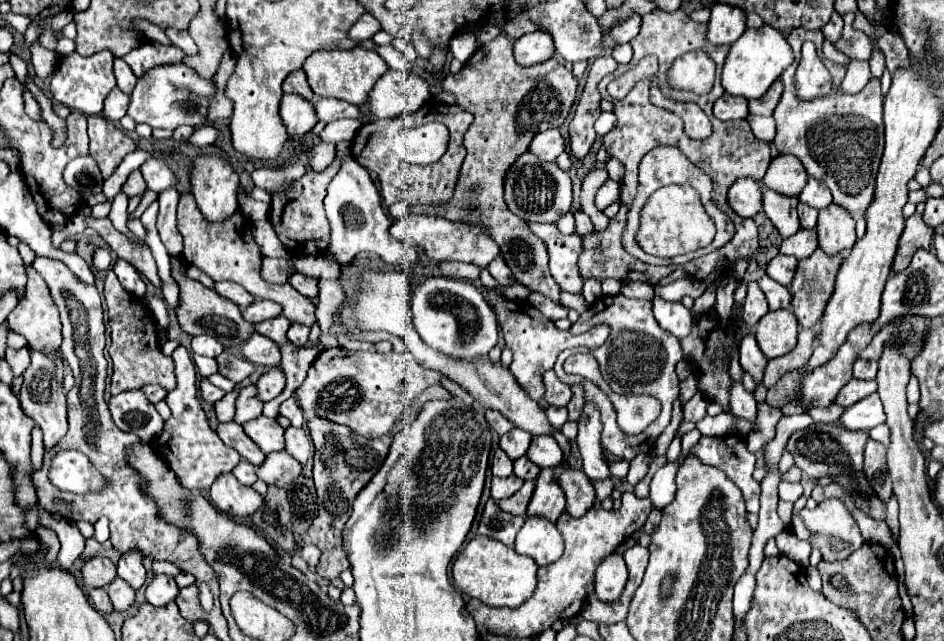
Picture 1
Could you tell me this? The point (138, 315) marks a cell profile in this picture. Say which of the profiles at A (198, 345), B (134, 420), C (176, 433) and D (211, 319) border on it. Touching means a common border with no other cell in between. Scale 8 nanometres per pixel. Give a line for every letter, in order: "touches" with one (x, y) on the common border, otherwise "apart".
A: apart
B: touches (126, 391)
C: touches (174, 373)
D: apart

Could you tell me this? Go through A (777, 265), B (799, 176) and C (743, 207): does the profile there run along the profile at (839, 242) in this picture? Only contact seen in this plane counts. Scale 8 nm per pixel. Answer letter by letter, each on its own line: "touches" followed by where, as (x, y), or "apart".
A: apart
B: apart
C: apart

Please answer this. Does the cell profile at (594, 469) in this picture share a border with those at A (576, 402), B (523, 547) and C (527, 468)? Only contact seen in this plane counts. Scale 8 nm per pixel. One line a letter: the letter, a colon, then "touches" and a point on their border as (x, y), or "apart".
A: touches (582, 412)
B: apart
C: apart

